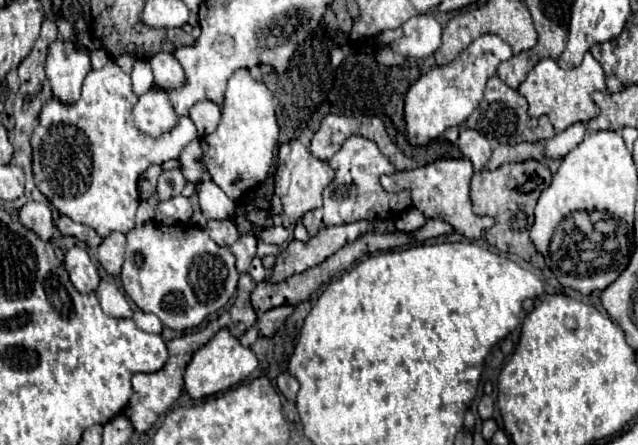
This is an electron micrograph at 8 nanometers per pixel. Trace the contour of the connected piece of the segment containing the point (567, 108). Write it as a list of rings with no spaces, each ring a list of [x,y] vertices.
[[[590,52],[584,54],[584,60],[580,66],[572,70],[562,70],[552,58],[540,60],[526,76],[526,80],[520,84],[518,92],[526,98],[528,102],[528,112],[530,116],[548,116],[556,132],[566,130],[568,126],[576,122],[588,122],[598,114],[598,106],[592,100],[594,90],[606,90],[604,82],[604,70],[602,66],[592,58]]]

